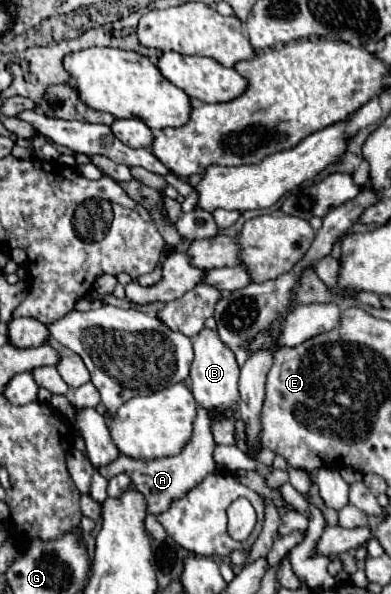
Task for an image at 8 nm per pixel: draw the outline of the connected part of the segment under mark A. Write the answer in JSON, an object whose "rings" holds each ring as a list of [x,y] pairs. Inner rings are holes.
{"rings":[[[198,408],[198,416],[194,422],[194,434],[192,440],[186,444],[186,448],[182,450],[182,454],[172,456],[172,458],[160,458],[160,460],[136,460],[130,456],[120,454],[114,462],[110,462],[108,466],[100,466],[96,468],[96,472],[100,472],[104,478],[108,476],[116,476],[116,474],[128,474],[132,478],[132,482],[136,484],[136,490],[140,490],[146,496],[148,502],[148,512],[150,514],[162,514],[170,508],[170,504],[178,498],[182,498],[186,492],[190,492],[196,484],[200,484],[204,480],[206,474],[216,470],[216,462],[212,458],[212,450],[214,450],[214,438],[210,432],[210,416],[208,410]]]}

